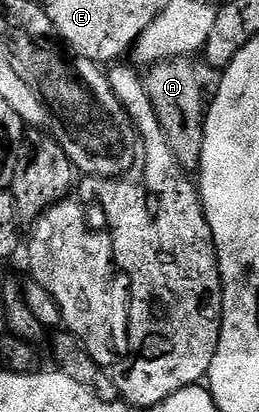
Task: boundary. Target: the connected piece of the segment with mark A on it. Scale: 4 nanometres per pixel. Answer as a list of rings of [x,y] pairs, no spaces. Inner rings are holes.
[[[174,57],[168,61],[159,61],[150,66],[143,77],[143,85],[149,95],[149,103],[153,103],[153,111],[157,115],[157,123],[161,123],[161,131],[165,135],[165,143],[169,143],[169,151],[177,159],[180,167],[188,171],[198,170],[201,163],[201,151],[205,143],[205,97],[203,101],[203,85],[199,82],[199,73],[195,70],[194,60],[185,57]]]

